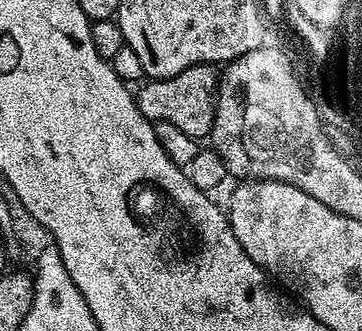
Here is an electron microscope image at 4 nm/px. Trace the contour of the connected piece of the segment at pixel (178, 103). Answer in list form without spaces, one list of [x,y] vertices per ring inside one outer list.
[[[194,65],[172,77],[144,80],[135,93],[135,102],[139,104],[141,115],[145,115],[152,123],[173,123],[173,127],[185,131],[185,135],[203,139],[213,127],[216,92],[216,66]]]

